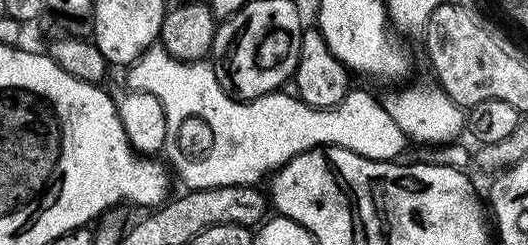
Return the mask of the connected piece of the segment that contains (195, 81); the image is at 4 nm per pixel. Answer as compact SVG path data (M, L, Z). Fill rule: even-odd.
M159 44L150 46L144 54L139 55L134 62L130 63L127 74L127 82L132 91L137 93L148 93L155 96L161 102L161 107L165 112L165 140L162 153L167 154L166 161L169 163L170 169L179 173L179 178L184 182L184 187L187 190L200 190L201 188L217 188L218 186L253 186L262 183L268 176L280 170L281 167L289 160L293 160L293 156L297 156L306 150L313 150L317 146L340 146L346 150L357 152L361 156L365 156L369 160L377 160L378 162L394 162L400 157L399 153L402 152L406 146L409 146L409 139L405 132L401 132L401 128L397 126L397 120L393 120L393 116L389 116L389 112L383 106L382 101L377 97L374 98L367 90L355 90L356 88L348 89L347 94L340 100L338 106L330 106L322 110L316 106L305 104L294 93L276 92L273 94L266 94L260 98L252 98L250 100L240 100L232 98L221 88L221 84L215 75L215 67L210 61L202 60L198 62L182 62L175 59Z

